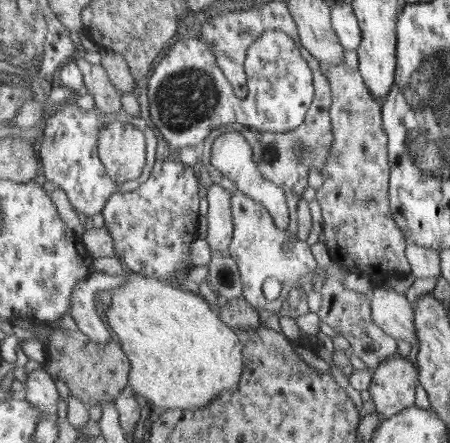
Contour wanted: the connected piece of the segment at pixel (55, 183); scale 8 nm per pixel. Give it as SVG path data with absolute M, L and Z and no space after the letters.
M76 103L57 105L54 115L46 119L43 130L43 141L39 155L43 166L43 175L52 187L60 187L65 191L73 209L84 213L90 219L98 213L103 213L105 205L115 194L131 192L148 181L152 175L156 163L156 149L158 149L158 137L147 126L141 117L129 117L127 120L140 129L146 137L146 165L142 175L135 180L119 184L110 177L106 166L100 157L98 143L100 143L100 127L108 117L101 112L81 109Z

